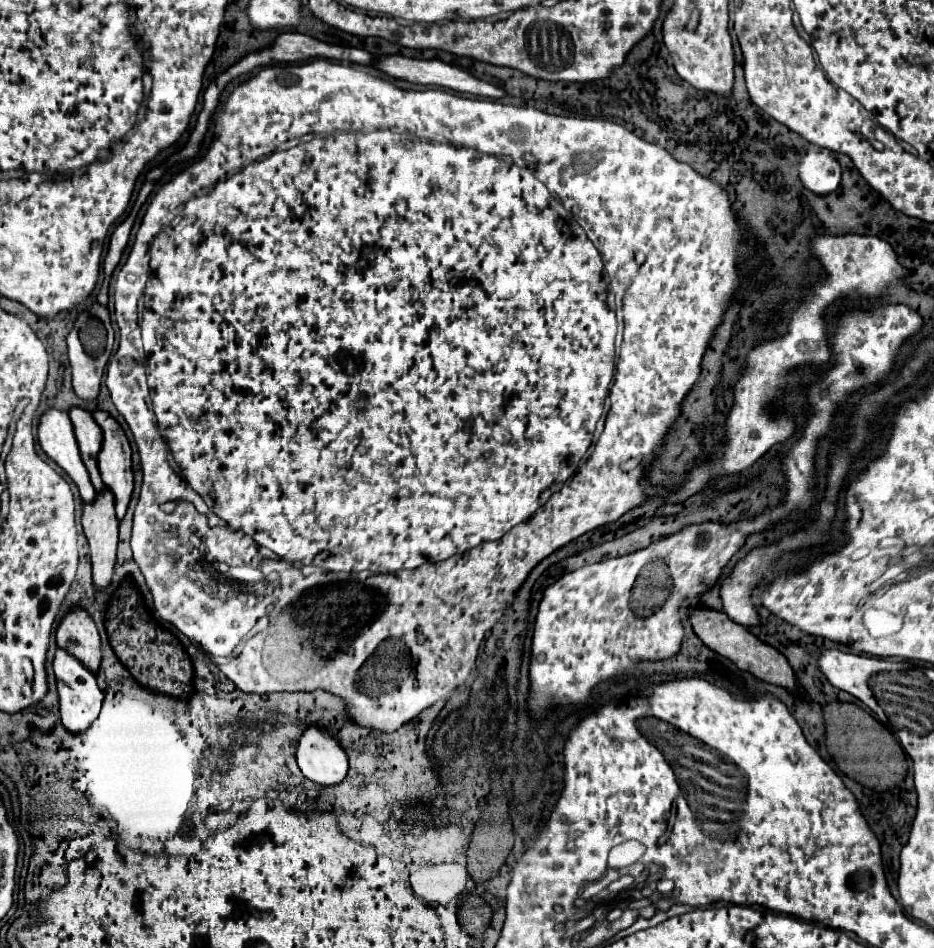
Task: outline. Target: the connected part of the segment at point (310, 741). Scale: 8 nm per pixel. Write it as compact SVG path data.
M306 729L296 751L298 767L306 779L318 785L338 785L348 773L348 757L336 739Z

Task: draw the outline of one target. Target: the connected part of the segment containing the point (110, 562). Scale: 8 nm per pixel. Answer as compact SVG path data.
M108 489L96 495L92 505L84 505L82 527L90 543L94 589L102 591L112 583L118 545L118 519L114 513L114 497Z

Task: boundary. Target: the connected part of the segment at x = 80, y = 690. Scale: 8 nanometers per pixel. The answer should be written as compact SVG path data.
M58 649L56 651L56 657L54 657L54 675L56 675L56 681L58 681L58 697L60 697L62 725L66 727L68 733L80 735L98 717L104 695L102 695L102 691L96 685L96 677L86 667L82 667L80 661L76 661L72 655L68 655L62 649Z

